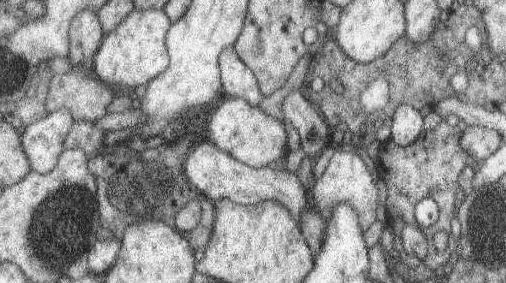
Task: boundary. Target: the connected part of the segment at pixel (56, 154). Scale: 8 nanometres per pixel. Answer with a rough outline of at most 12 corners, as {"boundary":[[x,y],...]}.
{"boundary":[[58,110],[26,130],[34,170],[50,174],[78,118]]}

